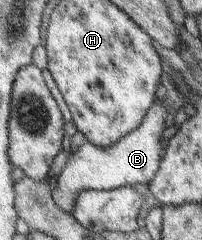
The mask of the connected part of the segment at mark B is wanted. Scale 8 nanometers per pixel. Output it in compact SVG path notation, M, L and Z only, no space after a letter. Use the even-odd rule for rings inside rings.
M157 103L146 112L145 119L138 125L138 129L133 129L116 143L107 148L94 146L86 141L82 143L76 153L72 156L64 154L64 159L57 171L56 188L51 190L52 202L71 215L78 193L86 190L111 190L122 186L135 184L148 184L156 175L161 161L158 157L158 147L160 147L160 133L162 133L162 119L164 119L164 109Z

